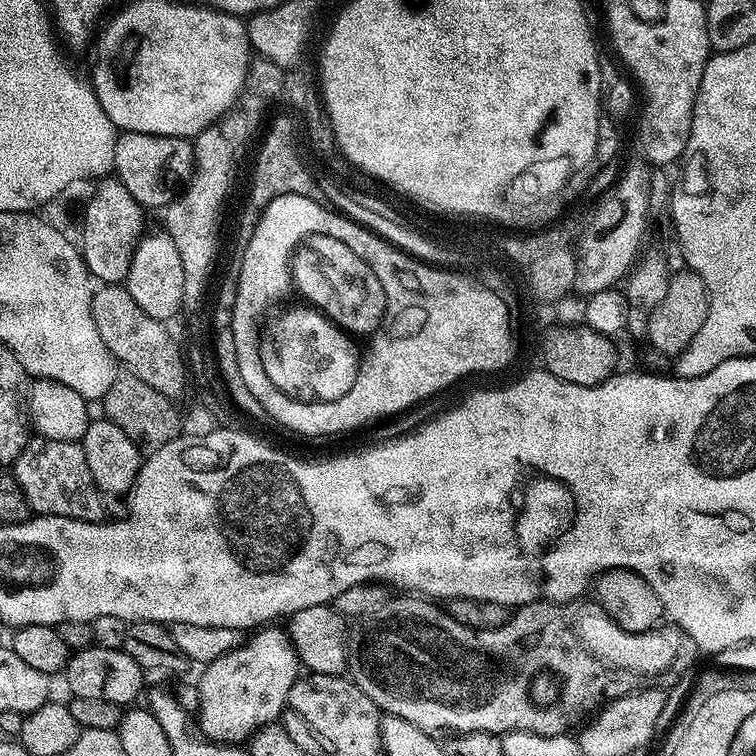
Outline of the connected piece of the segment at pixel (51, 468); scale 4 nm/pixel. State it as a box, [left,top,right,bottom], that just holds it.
[14,436,106,524]

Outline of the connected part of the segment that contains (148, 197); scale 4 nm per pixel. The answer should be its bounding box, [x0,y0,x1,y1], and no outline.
[114,132,193,210]

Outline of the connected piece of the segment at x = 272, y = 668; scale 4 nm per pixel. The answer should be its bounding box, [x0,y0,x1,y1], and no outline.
[199,626,302,746]

